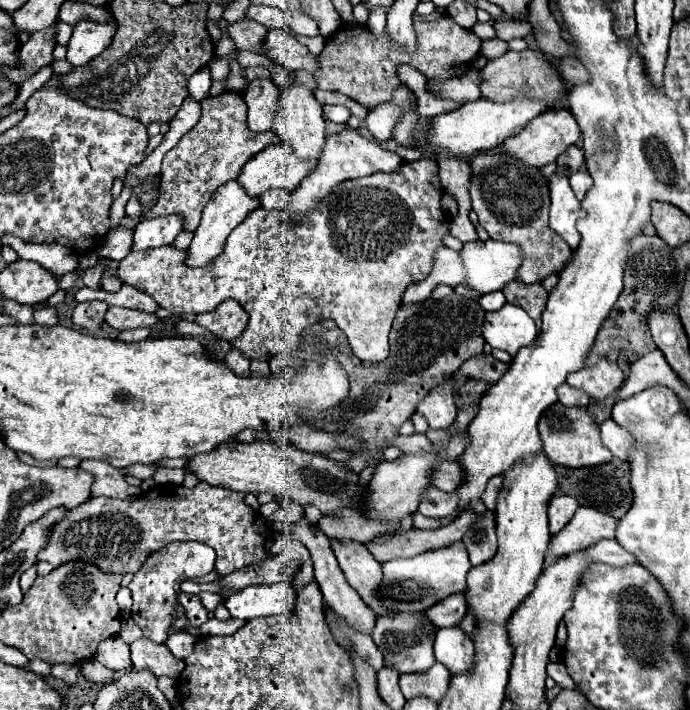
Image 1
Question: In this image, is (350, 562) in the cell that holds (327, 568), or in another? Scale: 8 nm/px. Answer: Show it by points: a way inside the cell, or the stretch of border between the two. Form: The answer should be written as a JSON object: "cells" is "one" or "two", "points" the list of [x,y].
{"cells":"two","points":[[331,539],[332,551],[335,553],[337,562],[347,582],[357,591],[357,594],[361,596],[361,600],[367,604],[372,613]]}

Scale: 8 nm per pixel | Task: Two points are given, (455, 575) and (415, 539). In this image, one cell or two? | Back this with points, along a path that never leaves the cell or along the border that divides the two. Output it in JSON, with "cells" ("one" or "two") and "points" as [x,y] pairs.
{"cells":"two","points":[[382,563],[397,558],[412,558],[417,554],[427,552],[427,550],[437,550],[437,548],[444,548],[462,540]]}

